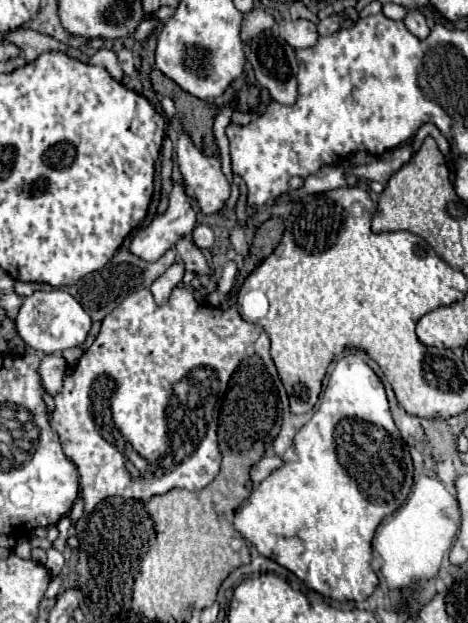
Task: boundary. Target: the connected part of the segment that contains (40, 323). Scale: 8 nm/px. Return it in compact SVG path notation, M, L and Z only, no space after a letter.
M54 288L50 292L34 292L24 298L18 316L16 316L16 330L20 338L26 342L28 348L44 354L62 352L72 346L80 346L92 326L92 318L86 314L86 310L66 292L60 288Z

